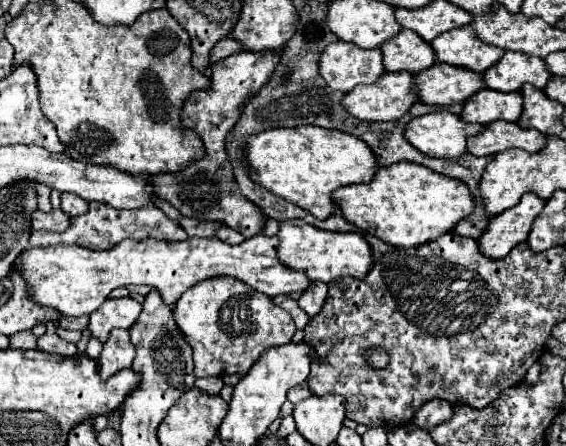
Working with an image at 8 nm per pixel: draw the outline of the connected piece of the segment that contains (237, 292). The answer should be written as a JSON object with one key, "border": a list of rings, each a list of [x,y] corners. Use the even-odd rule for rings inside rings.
{"border":[[[223,276],[203,280],[187,290],[175,304],[173,318],[193,348],[197,376],[245,376],[263,350],[291,342],[297,330],[293,318],[275,306],[271,298],[235,278]]]}

